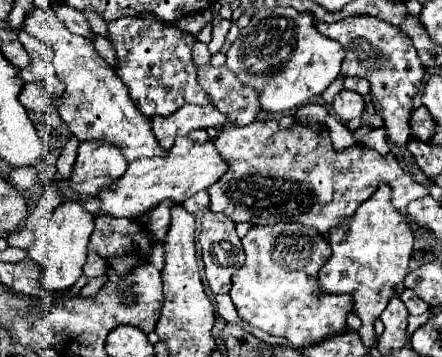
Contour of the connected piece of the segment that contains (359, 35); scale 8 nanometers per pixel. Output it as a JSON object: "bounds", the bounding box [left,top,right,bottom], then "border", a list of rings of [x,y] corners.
{"bounds":[314,16,426,148],"border":[[[348,16],[346,20],[336,22],[314,22],[318,32],[342,42],[346,48],[346,60],[342,62],[344,76],[366,78],[370,82],[370,96],[374,106],[380,108],[386,138],[396,148],[404,148],[410,136],[410,112],[412,112],[412,98],[418,94],[422,86],[422,78],[426,68],[422,66],[412,40],[392,24],[384,20],[374,20],[374,16]]]}

